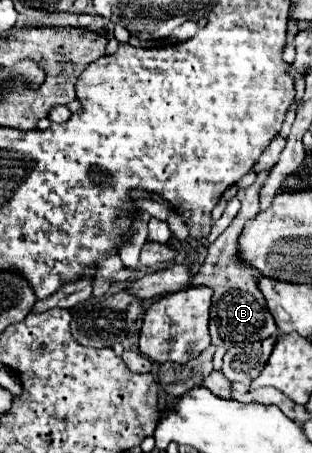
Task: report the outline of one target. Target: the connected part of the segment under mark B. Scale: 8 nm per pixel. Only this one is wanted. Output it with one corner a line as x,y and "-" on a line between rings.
259,173
257,181
249,189
241,189
237,193
241,201
241,211
237,213
233,223
207,247
209,255
193,281
193,285
201,283
213,289
209,331
211,331
211,341
215,345
223,345
223,343
245,345
245,343
255,343
255,341
277,335
277,325
265,305
261,291
257,291
257,281
253,279
255,271
249,265
245,265
245,261
239,257
239,237
243,233
245,221
253,219
253,215
261,211
259,209
259,187
265,181
265,175
267,173

